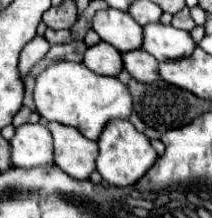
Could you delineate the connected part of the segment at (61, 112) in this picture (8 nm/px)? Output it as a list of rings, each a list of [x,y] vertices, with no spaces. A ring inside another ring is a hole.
[[[57,62],[41,72],[35,84],[35,104],[41,118],[77,128],[85,138],[97,140],[111,120],[127,120],[133,114],[133,98],[123,82],[91,72],[85,64]]]

